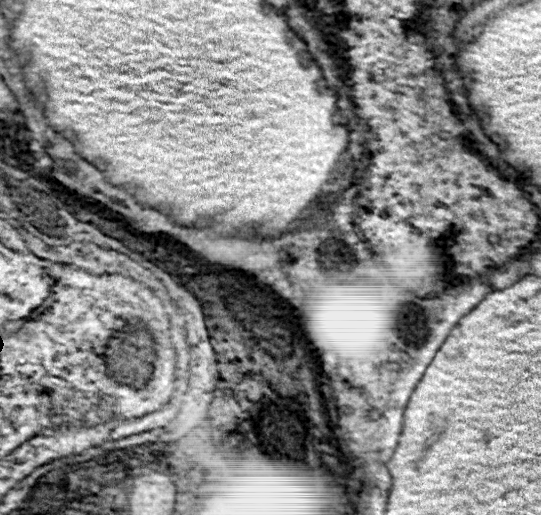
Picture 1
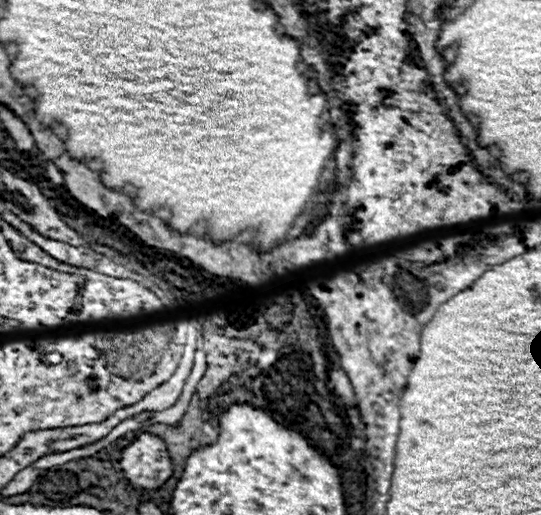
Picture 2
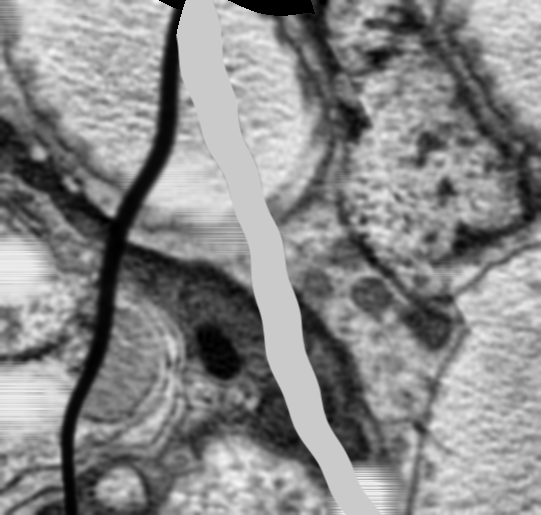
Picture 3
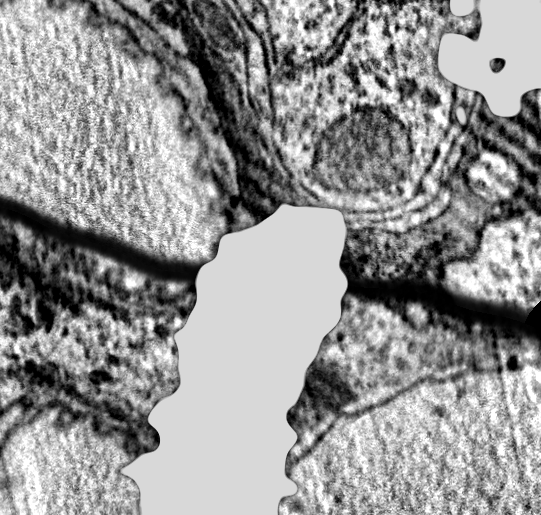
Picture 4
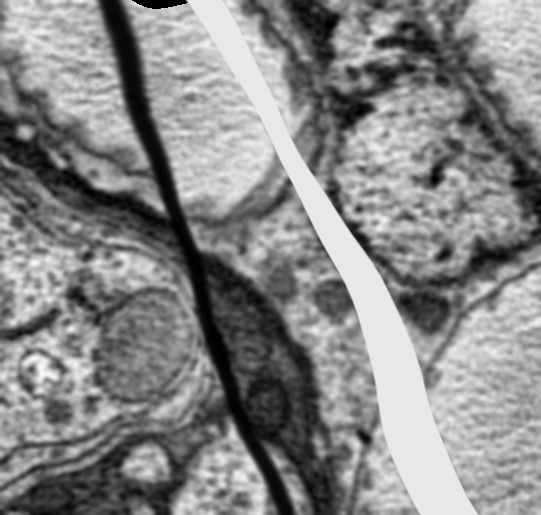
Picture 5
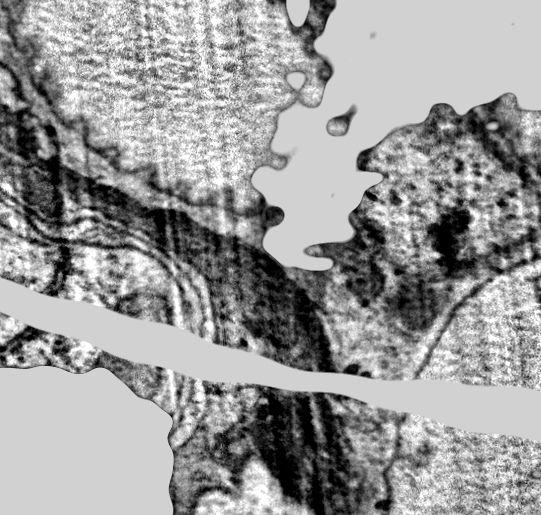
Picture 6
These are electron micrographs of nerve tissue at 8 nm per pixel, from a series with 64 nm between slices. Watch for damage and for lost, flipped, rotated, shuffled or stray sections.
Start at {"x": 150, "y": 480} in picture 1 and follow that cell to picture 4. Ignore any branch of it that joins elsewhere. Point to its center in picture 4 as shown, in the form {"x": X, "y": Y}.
{"x": 493, "y": 177}

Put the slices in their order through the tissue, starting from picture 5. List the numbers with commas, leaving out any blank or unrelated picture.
5, 3, 2, 4, 6, 1

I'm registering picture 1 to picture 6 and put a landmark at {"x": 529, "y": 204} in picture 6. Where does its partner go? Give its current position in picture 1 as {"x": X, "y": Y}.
{"x": 526, "y": 214}

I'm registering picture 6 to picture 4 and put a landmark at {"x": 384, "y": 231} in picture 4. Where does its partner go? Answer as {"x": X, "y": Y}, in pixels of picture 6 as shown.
{"x": 205, "y": 392}

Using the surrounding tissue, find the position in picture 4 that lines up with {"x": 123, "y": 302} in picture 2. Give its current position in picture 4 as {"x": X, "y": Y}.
{"x": 291, "y": 129}

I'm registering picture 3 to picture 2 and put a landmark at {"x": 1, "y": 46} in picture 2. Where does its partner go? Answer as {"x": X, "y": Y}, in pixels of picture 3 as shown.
{"x": 12, "y": 65}

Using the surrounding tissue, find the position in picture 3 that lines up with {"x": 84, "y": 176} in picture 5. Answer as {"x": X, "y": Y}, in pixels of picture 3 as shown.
{"x": 97, "y": 203}

